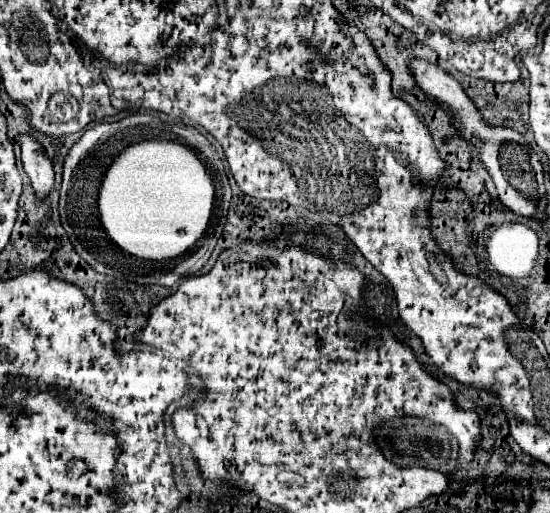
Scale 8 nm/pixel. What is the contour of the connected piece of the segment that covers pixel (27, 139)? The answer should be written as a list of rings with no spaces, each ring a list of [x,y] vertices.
[[[18,134],[20,140],[20,150],[22,150],[22,166],[28,174],[28,178],[32,180],[32,188],[36,190],[36,194],[40,198],[44,198],[54,184],[54,170],[52,170],[52,162],[46,156],[46,152],[42,150],[42,144],[30,134]]]

